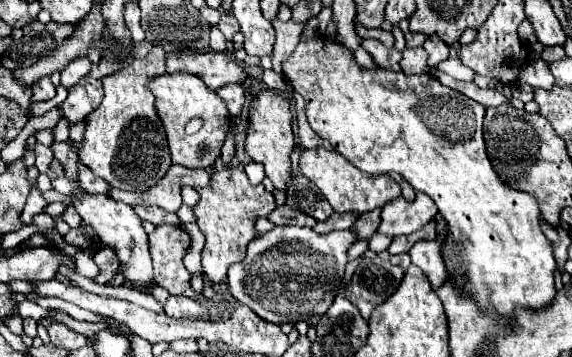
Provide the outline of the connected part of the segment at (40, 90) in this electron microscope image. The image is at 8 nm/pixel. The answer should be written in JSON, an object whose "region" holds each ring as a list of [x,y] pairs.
{"region":[[[43,79],[43,81],[35,83],[31,89],[33,89],[31,103],[37,103],[37,101],[49,101],[49,99],[55,97],[55,87],[53,87],[51,79]]]}

